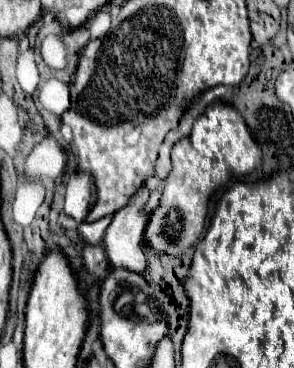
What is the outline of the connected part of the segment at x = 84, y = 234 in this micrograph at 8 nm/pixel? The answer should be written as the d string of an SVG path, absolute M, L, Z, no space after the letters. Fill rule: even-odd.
M111 217L93 221L93 223L81 223L79 225L79 235L83 239L83 243L87 245L101 245L101 235L105 233L105 227L109 225Z

